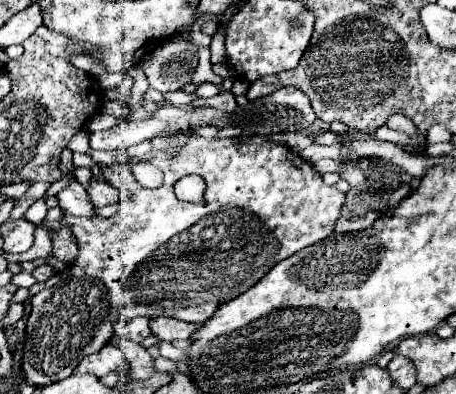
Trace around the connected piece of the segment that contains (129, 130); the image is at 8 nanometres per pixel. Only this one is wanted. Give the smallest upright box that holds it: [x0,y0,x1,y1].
[91,117,167,149]

